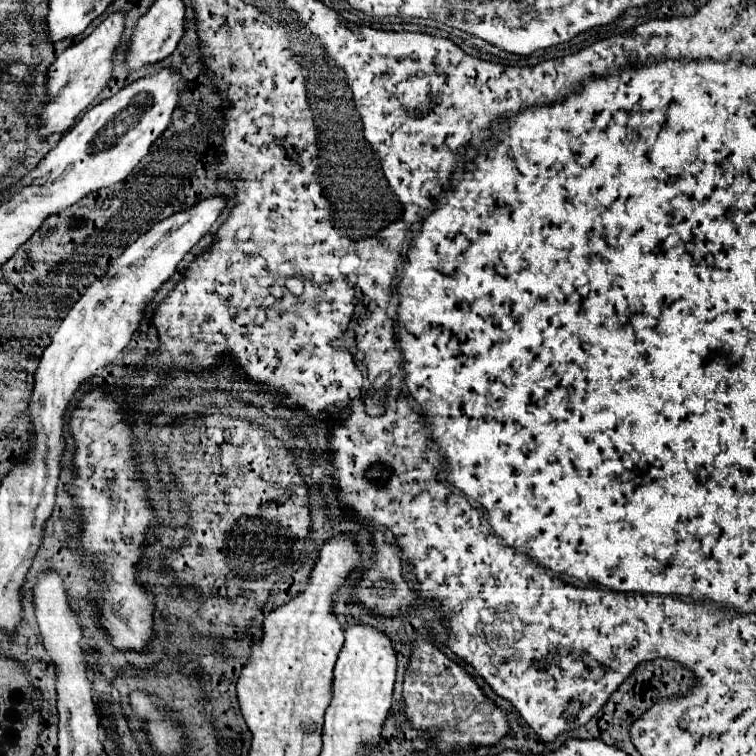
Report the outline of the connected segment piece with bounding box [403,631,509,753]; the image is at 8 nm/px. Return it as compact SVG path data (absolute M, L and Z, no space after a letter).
M419 631L419 639L413 645L411 663L403 683L403 701L407 705L407 717L413 727L417 731L431 733L443 753L453 747L465 749L493 745L509 733L505 713L483 695L483 691L463 667L439 653L437 645L427 639L425 631Z

